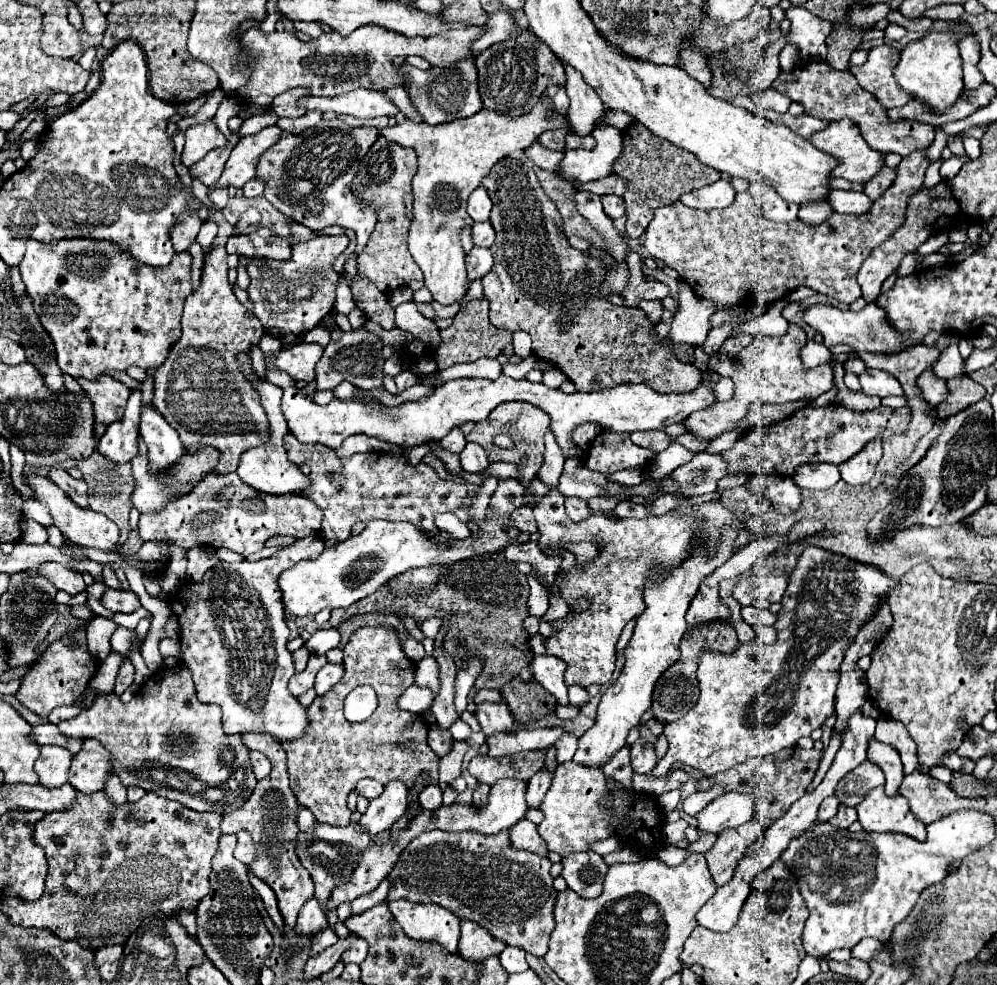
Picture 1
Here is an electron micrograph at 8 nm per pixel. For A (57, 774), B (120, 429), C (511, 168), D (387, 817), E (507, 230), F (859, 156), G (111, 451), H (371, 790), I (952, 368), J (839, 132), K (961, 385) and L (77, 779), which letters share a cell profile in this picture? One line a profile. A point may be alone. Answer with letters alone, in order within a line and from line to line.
A
B G
C E
D
F J
H
I
K
L

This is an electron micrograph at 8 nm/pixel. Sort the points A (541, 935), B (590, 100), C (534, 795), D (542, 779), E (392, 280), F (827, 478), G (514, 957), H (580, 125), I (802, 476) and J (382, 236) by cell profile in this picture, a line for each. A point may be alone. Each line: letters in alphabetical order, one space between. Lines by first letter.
A
B H
C D
E J
F I
G

